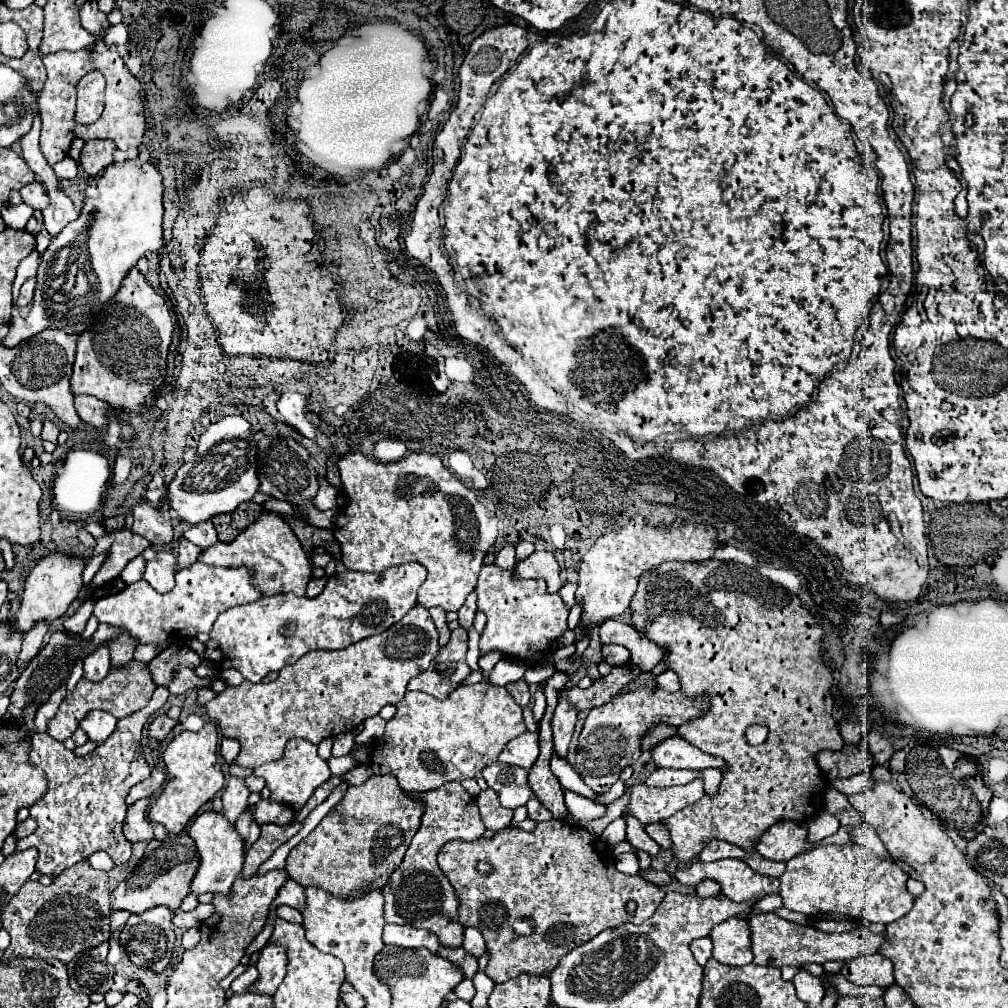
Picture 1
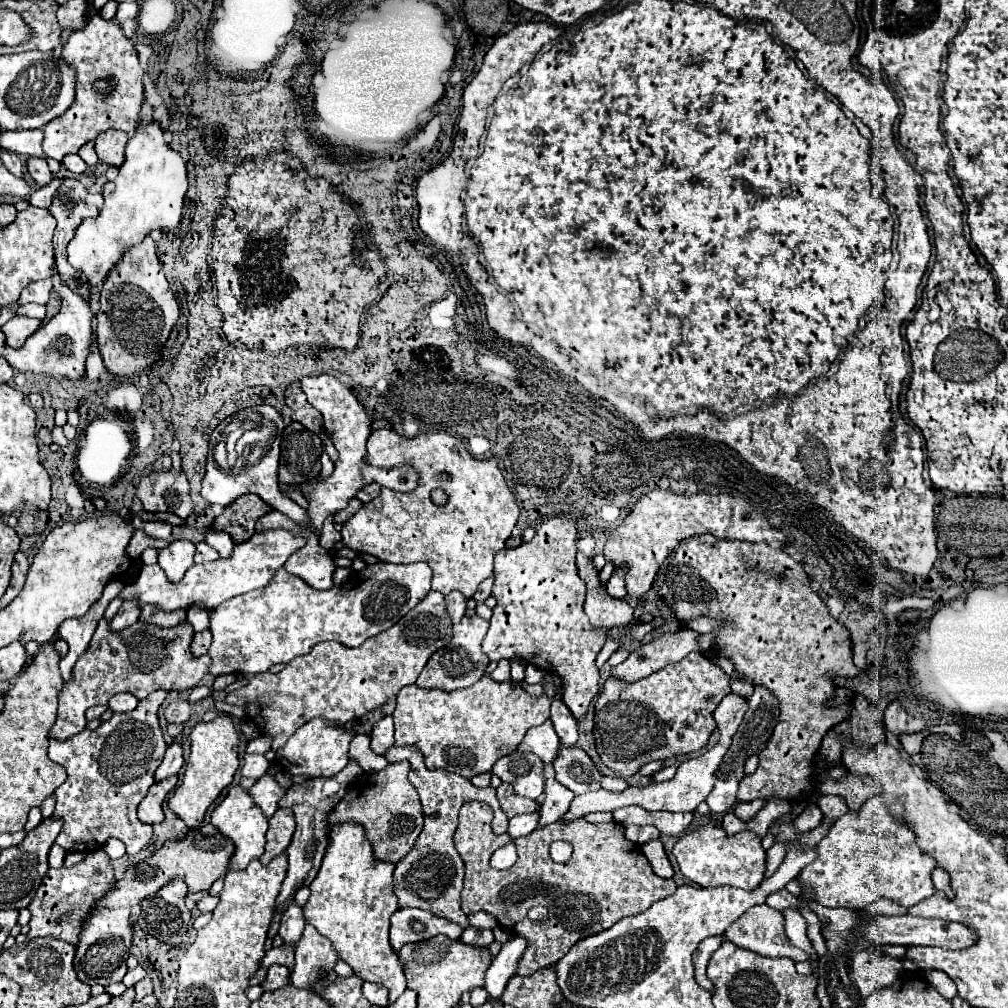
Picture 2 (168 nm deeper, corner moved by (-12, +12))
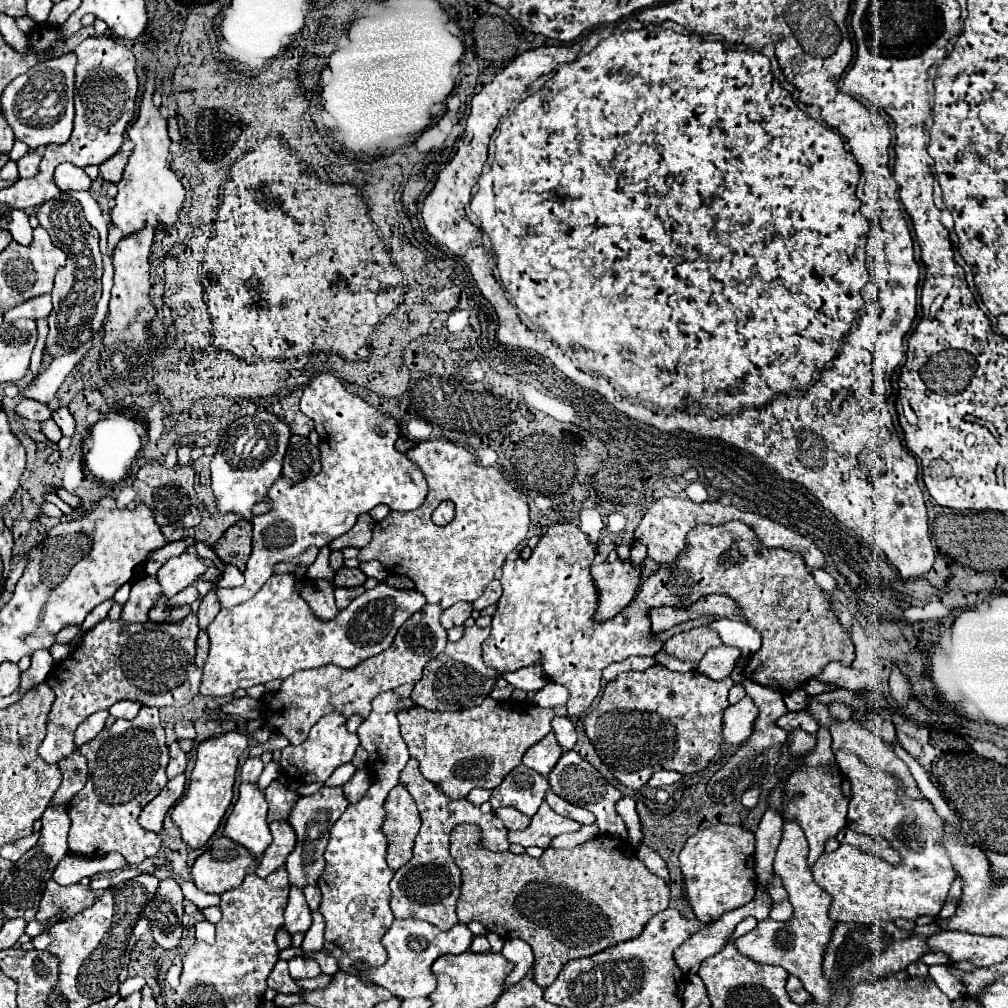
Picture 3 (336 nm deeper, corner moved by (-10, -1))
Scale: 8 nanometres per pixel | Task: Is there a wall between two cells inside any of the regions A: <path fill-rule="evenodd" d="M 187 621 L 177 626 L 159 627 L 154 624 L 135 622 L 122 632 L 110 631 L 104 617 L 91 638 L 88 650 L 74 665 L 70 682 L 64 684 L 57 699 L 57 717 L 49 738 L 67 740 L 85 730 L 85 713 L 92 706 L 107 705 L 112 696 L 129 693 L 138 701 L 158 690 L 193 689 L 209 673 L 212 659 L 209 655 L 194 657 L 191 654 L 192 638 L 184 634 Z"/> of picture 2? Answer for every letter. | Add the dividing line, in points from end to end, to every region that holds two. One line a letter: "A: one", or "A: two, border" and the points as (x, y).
A: one

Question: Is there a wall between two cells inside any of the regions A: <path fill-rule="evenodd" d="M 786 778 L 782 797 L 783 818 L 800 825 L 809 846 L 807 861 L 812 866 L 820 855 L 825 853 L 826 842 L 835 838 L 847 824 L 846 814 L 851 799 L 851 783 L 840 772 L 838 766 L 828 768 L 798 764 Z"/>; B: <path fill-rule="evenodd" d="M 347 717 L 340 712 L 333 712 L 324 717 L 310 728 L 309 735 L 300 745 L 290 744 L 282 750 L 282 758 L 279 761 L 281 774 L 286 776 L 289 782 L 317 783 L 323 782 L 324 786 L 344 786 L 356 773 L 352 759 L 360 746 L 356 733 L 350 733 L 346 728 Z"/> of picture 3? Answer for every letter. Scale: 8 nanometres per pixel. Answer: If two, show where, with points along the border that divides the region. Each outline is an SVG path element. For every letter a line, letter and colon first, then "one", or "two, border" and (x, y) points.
A: one
B: two, border (350, 762), (340, 764), (323, 782)

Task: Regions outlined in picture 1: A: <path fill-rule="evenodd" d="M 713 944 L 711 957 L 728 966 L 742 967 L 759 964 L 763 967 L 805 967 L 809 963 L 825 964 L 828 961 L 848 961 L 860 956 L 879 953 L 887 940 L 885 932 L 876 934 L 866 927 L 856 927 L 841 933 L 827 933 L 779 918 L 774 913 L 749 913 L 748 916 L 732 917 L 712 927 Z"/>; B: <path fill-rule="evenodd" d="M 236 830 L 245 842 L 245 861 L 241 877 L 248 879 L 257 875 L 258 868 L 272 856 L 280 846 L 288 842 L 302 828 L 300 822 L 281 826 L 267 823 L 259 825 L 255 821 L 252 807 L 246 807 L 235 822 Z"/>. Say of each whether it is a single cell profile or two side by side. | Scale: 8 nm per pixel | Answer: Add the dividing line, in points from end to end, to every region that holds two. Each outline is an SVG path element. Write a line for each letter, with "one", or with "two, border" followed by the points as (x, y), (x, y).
A: two, border (747, 916), (746, 920), (750, 930), (753, 962)
B: two, border (261, 825), (259, 836), (246, 850)

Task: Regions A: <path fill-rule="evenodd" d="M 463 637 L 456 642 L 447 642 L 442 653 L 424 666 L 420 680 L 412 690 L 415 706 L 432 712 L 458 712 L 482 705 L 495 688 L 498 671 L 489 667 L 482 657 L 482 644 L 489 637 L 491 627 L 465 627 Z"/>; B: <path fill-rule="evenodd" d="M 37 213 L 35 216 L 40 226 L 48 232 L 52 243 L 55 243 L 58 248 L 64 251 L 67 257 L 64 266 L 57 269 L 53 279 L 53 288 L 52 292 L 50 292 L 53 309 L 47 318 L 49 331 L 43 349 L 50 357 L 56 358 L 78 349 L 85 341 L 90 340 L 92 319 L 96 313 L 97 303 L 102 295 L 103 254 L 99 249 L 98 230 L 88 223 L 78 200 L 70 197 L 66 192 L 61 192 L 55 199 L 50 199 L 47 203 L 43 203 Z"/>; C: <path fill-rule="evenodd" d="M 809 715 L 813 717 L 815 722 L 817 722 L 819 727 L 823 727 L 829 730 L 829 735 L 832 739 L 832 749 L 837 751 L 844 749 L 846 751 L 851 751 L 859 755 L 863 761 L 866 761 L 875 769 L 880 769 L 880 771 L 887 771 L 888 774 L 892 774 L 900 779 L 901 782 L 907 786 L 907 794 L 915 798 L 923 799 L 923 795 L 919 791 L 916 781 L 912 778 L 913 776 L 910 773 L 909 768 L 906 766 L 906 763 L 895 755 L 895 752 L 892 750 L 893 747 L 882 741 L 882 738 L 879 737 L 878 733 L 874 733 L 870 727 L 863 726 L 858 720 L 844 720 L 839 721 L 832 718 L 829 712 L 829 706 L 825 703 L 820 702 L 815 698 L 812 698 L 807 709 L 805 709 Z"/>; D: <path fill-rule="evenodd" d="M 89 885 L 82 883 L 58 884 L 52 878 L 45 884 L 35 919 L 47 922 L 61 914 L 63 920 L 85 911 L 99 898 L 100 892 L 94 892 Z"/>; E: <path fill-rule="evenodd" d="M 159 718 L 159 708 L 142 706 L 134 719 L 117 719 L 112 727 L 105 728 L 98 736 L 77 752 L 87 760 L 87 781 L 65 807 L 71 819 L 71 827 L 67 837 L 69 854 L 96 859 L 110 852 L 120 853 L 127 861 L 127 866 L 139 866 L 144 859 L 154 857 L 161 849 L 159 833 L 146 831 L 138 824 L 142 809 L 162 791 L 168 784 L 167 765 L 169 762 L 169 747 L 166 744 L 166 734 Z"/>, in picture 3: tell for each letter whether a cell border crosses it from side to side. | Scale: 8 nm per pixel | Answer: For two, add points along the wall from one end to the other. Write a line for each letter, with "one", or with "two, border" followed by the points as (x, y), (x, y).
A: one
B: one
C: one
D: one
E: one

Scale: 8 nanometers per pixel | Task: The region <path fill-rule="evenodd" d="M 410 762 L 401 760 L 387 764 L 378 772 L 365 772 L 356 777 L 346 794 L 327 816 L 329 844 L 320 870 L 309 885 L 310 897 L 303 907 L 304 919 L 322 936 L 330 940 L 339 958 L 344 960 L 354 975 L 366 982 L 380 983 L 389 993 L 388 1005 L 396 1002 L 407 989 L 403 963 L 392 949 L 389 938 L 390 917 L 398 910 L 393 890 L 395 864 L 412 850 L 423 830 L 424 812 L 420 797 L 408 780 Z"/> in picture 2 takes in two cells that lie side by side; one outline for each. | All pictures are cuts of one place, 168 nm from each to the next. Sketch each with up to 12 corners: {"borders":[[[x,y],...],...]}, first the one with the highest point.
{"borders":[[[410,762],[356,777],[327,816],[398,864],[423,830]],[[358,823],[329,830],[304,919],[388,1005],[407,989],[392,949],[395,864]]]}

